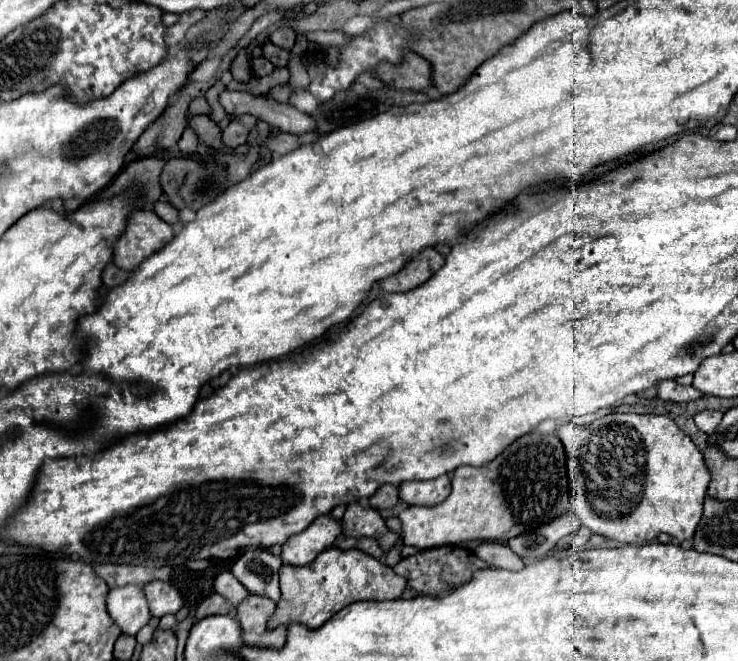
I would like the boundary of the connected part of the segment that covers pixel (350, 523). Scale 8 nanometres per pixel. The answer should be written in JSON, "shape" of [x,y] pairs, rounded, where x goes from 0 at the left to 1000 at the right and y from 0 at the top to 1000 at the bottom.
{"shape":[[[474,761],[463,782],[463,806],[469,812],[504,812],[509,815],[520,837],[526,837],[539,821],[539,806],[528,806],[512,773],[493,770],[485,761]]]}

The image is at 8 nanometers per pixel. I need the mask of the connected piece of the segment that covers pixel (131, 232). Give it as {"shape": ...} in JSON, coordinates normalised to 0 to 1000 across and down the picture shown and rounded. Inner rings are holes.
{"shape":[[[182,316],[171,334],[171,349],[154,368],[154,401],[179,410],[192,392],[222,374],[233,359],[233,343],[209,319]]]}

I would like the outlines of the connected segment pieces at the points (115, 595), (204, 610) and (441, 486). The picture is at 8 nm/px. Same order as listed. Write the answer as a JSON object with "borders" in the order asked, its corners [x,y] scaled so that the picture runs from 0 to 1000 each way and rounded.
{"borders":[[[[168,885],[149,891],[146,927],[154,936],[154,943],[165,952],[165,958],[184,961],[203,939],[201,909],[192,888]]],[[[295,897],[285,900],[282,906],[276,906],[268,921],[266,921],[266,930],[263,930],[263,943],[276,936],[276,933],[285,933],[285,930],[306,930],[312,924],[312,915],[304,912],[304,906],[298,906]]],[[[607,719],[583,728],[556,728],[542,734],[542,755],[553,764],[593,764],[610,749]]]]}

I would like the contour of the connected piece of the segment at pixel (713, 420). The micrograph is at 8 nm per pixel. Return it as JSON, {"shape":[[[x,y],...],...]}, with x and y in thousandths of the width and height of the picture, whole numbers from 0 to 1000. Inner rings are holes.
{"shape":[[[951,622],[951,625],[946,625],[946,628],[940,631],[940,637],[943,637],[943,643],[946,643],[954,655],[962,655],[962,652],[967,652],[967,646],[978,637],[978,625],[976,625],[976,622]]]}

